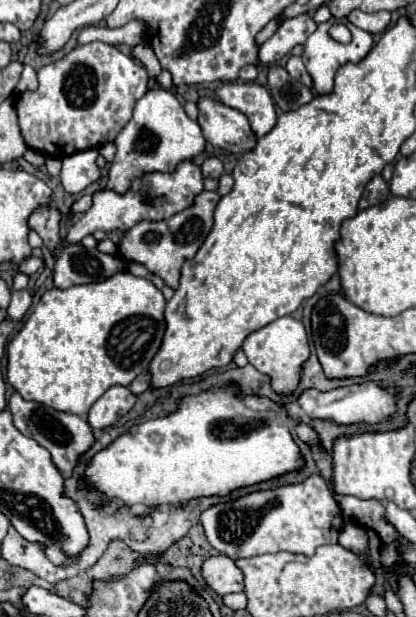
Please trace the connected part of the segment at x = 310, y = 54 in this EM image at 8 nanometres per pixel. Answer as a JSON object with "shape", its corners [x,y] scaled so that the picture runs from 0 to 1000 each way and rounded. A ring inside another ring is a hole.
{"shape":[[[798,29],[793,36],[779,36],[779,39],[764,39],[764,49],[755,55],[740,58],[736,71],[731,71],[731,84],[726,84],[726,97],[736,100],[736,113],[745,113],[745,123],[750,123],[750,133],[755,133],[755,149],[760,152],[793,152],[793,146],[803,143],[803,120],[813,113],[813,107],[827,107],[832,100],[870,100],[870,94],[880,94],[880,88],[894,81],[899,68],[894,68],[894,55],[856,45],[841,32],[822,29],[813,36],[832,39],[846,52],[846,68],[841,71],[817,71],[808,65],[793,62],[788,55],[788,45],[803,39],[808,32]]]}

